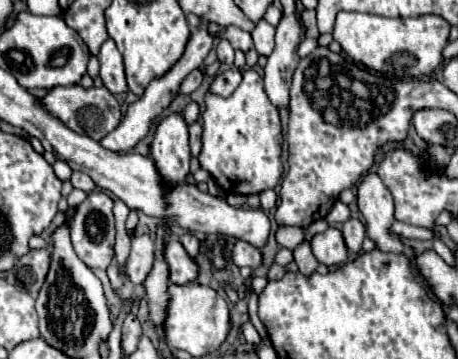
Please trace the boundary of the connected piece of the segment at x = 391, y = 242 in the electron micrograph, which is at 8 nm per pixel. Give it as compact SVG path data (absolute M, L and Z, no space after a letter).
M375 172L367 174L359 184L357 202L359 202L361 214L365 216L367 236L375 242L379 250L405 254L409 258L415 256L413 248L407 246L397 234L391 232L391 224L395 222L393 198L387 186L381 182L381 178Z

